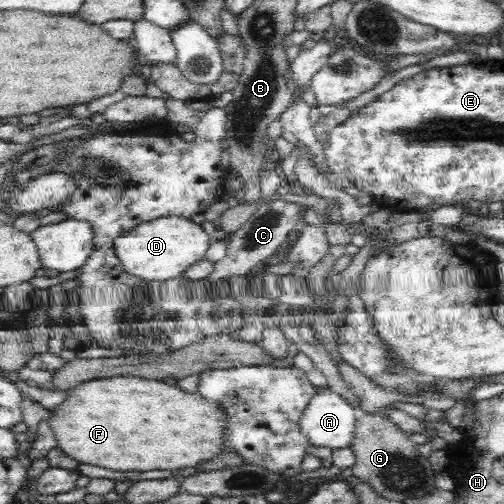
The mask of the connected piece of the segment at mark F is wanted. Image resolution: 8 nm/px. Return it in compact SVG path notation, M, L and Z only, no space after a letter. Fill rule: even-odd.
M136 376L92 379L70 389L64 400L49 410L46 423L54 435L57 448L82 464L98 464L98 468L114 472L176 470L194 466L224 451L224 446L221 446L221 433L225 433L229 416L220 403L210 402L197 392L180 392L176 386Z

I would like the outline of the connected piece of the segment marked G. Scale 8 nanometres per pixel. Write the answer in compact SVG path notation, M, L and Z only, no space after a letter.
M357 412L354 427L349 447L355 454L355 461L349 467L361 484L368 482L384 498L395 501L422 496L435 487L431 463L418 453L418 446L409 438L410 433L402 431L379 412Z

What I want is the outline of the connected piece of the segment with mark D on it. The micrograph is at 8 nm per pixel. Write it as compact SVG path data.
M166 216L142 222L133 229L126 230L113 242L113 251L128 275L153 283L166 282L182 274L193 262L203 258L212 240L190 219L180 216Z

